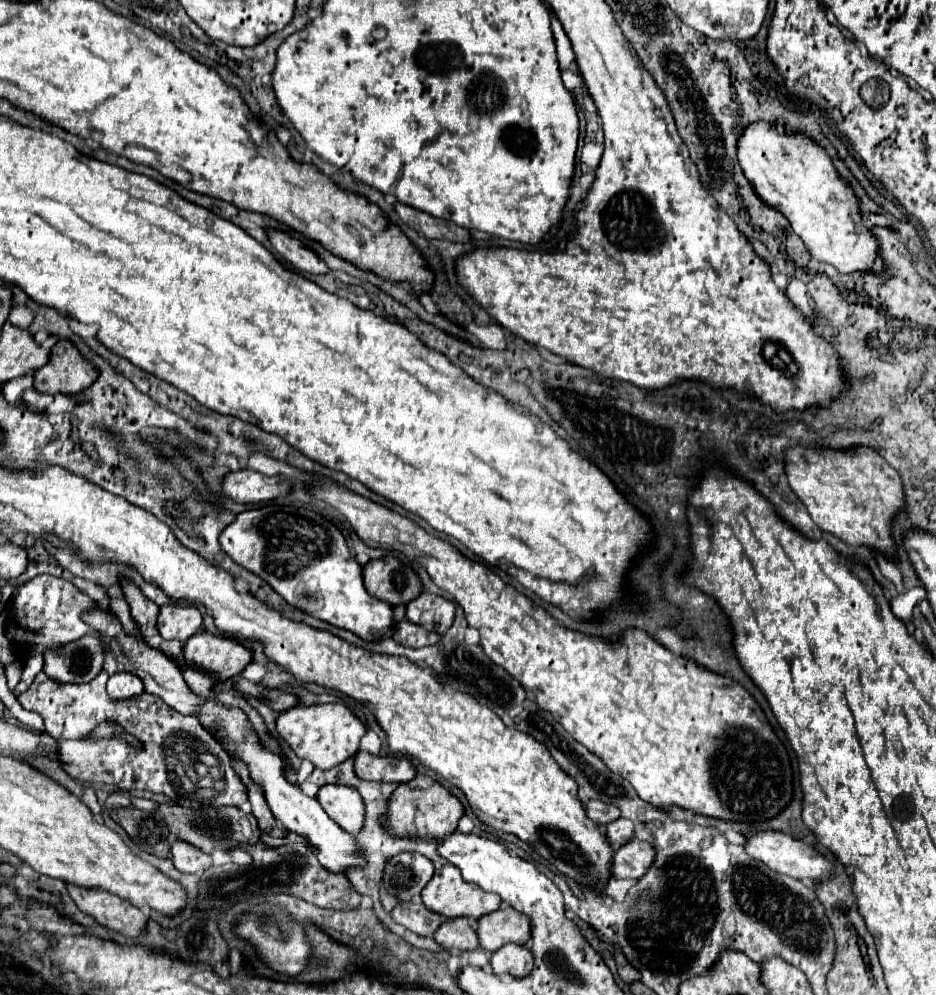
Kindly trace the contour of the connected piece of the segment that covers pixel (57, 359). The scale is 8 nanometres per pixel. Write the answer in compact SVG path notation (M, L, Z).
M59 339L51 349L49 361L33 373L33 389L43 395L77 395L91 387L97 379L97 369L81 357L77 347Z

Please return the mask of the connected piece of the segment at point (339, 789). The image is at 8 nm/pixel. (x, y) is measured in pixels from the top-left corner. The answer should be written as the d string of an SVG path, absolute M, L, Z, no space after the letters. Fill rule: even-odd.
M333 783L323 785L317 793L317 801L343 831L355 835L361 829L365 805L361 795L353 787L343 787Z

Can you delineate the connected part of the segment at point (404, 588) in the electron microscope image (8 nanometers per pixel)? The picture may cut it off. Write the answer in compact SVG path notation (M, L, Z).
M389 555L363 565L365 589L389 605L407 605L421 593L421 581L413 567Z

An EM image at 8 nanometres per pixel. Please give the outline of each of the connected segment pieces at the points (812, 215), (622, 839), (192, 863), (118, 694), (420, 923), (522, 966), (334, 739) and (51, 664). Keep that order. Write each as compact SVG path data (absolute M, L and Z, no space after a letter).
M751 123L739 139L737 157L755 193L789 219L815 259L831 263L841 273L875 269L877 239L861 223L857 197L839 177L823 147L799 133L779 135L769 123Z
M615 819L613 823L607 825L607 831L605 831L605 837L607 841L613 845L613 847L619 847L623 843L627 843L633 835L633 823L629 819Z
M181 839L173 841L171 855L173 855L173 865L183 873L203 873L213 865L211 855L199 851L197 847L191 847L191 843L183 843Z
M117 673L113 677L109 677L107 681L107 695L111 699L127 699L127 697L135 697L135 695L141 695L145 691L143 687L143 681L133 675L133 673Z
M399 903L393 907L391 917L417 935L433 935L441 925L437 913L429 911L423 903Z
M507 945L493 953L491 967L495 975L515 975L515 977L527 977L533 969L533 955L523 945Z
M327 703L327 705L295 705L277 715L277 733L289 743L299 759L311 761L317 769L331 769L343 763L347 757L353 757L359 749L359 741L365 735L365 725L343 705L343 703Z
M83 637L59 651L47 651L43 671L61 683L87 683L103 667L103 649L97 639Z

